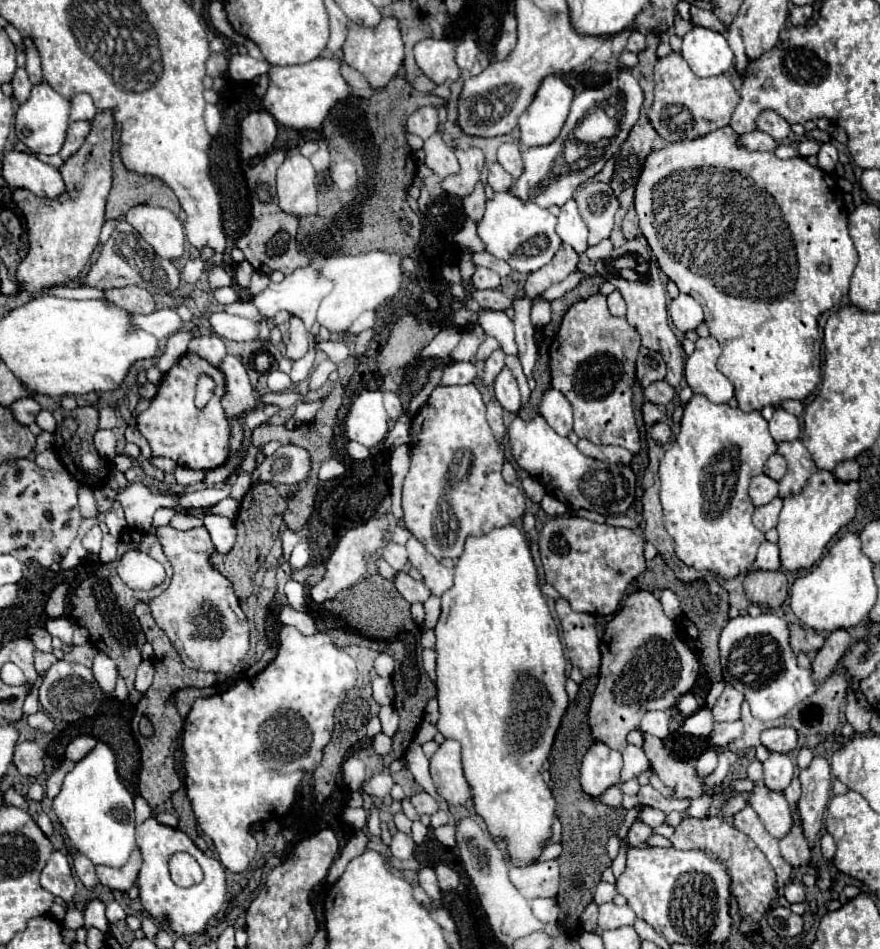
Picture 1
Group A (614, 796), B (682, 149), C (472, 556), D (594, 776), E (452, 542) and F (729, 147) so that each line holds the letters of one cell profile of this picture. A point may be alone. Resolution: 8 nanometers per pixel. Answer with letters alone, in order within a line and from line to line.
A
B F
C
D
E

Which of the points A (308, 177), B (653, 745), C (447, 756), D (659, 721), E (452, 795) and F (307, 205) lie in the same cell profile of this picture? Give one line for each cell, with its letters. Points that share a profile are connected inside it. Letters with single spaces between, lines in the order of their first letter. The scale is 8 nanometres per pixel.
A F
B
C E
D

